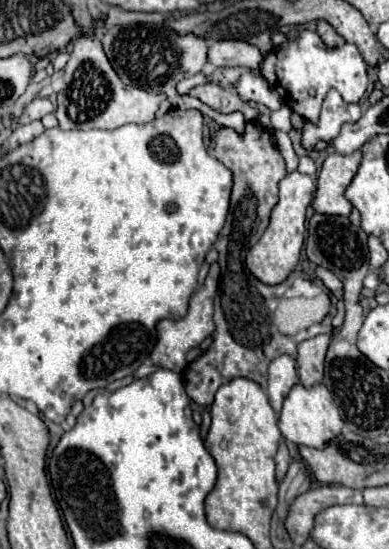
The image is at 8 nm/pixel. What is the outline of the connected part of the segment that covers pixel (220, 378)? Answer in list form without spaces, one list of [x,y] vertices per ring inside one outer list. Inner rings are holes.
[[[247,123],[243,135],[223,127],[215,137],[213,155],[233,173],[235,181],[229,217],[215,241],[215,249],[219,251],[217,263],[221,267],[221,283],[215,311],[217,329],[213,333],[213,345],[183,371],[187,395],[195,403],[205,407],[213,403],[215,391],[235,377],[247,377],[265,387],[269,363],[283,353],[295,357],[295,345],[301,339],[313,337],[313,333],[299,333],[291,337],[283,335],[273,325],[273,311],[277,301],[277,295],[273,293],[275,287],[263,285],[259,279],[249,277],[249,271],[245,269],[245,255],[267,229],[267,219],[271,207],[275,207],[275,199],[279,193],[279,179],[287,175],[285,161],[275,145],[273,133],[259,129],[255,123]]]

